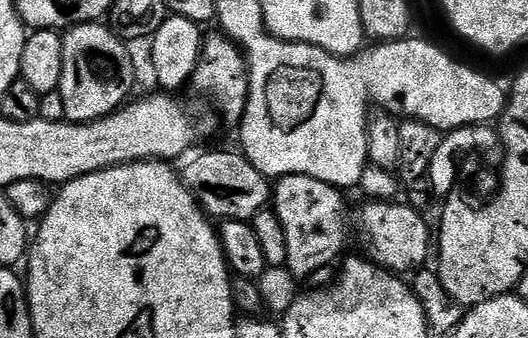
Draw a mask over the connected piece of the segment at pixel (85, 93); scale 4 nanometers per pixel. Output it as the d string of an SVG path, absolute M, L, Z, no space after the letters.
M87 22L63 35L62 80L58 94L64 97L63 117L69 122L96 122L116 113L129 101L128 93L136 82L136 66L128 51L129 43L111 25L104 25L108 24Z

